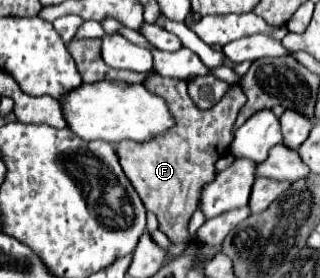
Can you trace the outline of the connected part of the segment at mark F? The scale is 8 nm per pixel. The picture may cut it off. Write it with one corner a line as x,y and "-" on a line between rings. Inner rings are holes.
150,74
142,84
144,88
166,100
176,124
168,128
164,136
154,136
144,144
136,144
134,140
122,140
116,146
116,154
126,178
136,188
146,210
156,214
160,230
174,242
174,246
168,250
170,256
180,256
180,252
184,252
184,242
190,238
186,226
190,216
198,208
200,188
208,180
212,180
212,176
216,174
214,164
218,162
218,158
224,156
224,152
230,150
234,122
240,108
246,104
246,96
244,90
238,84
234,84
228,88
226,96
222,96
222,100
214,108
200,110
196,108
196,104
192,104
184,80
172,80
160,74

